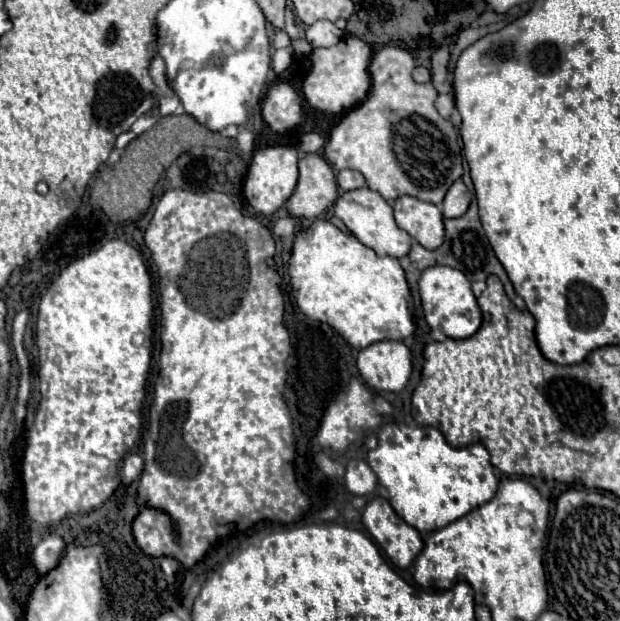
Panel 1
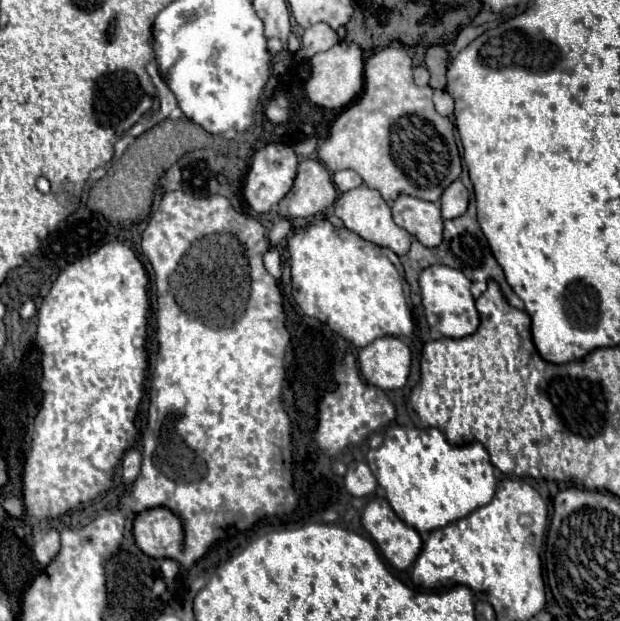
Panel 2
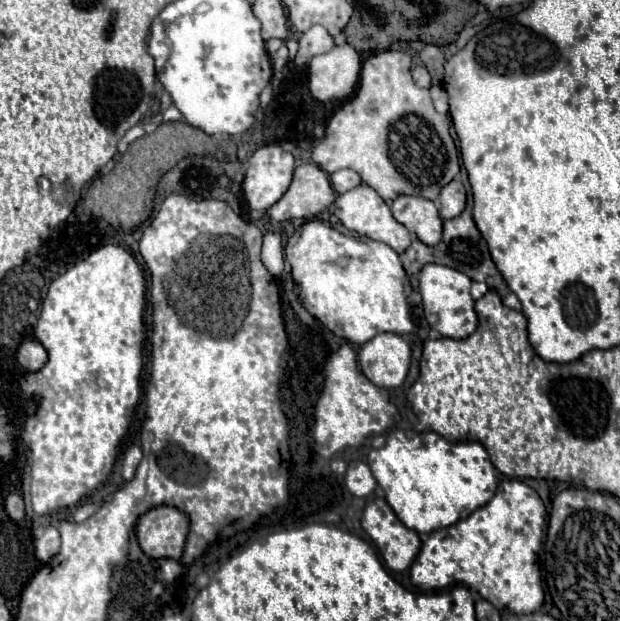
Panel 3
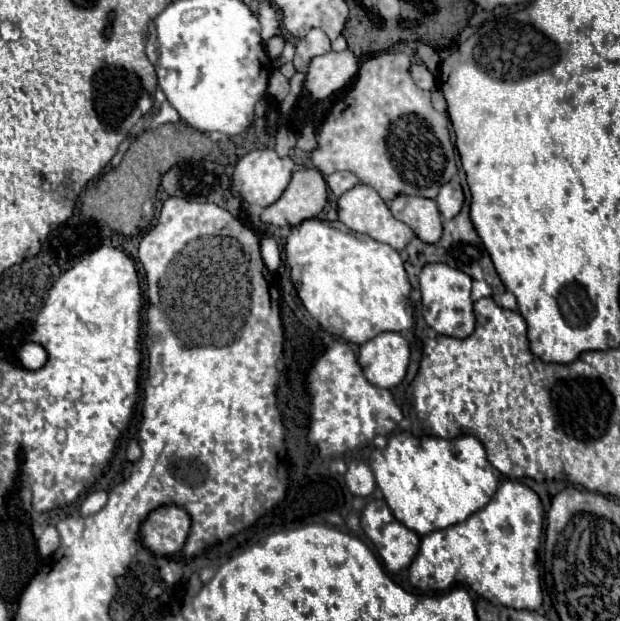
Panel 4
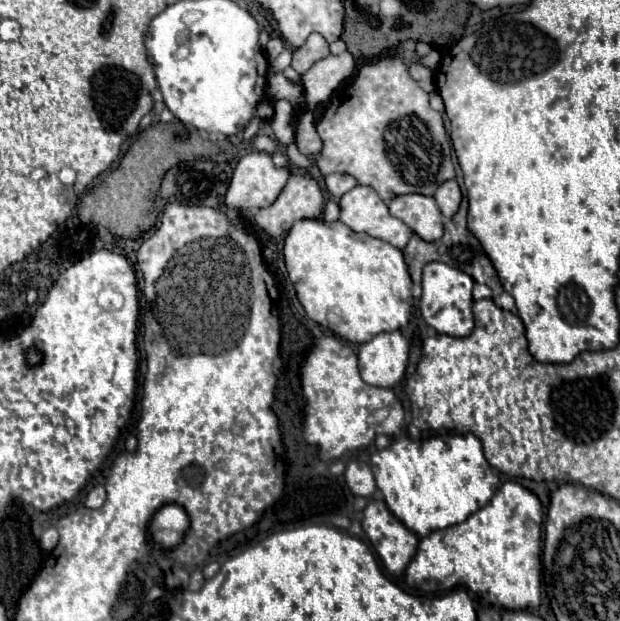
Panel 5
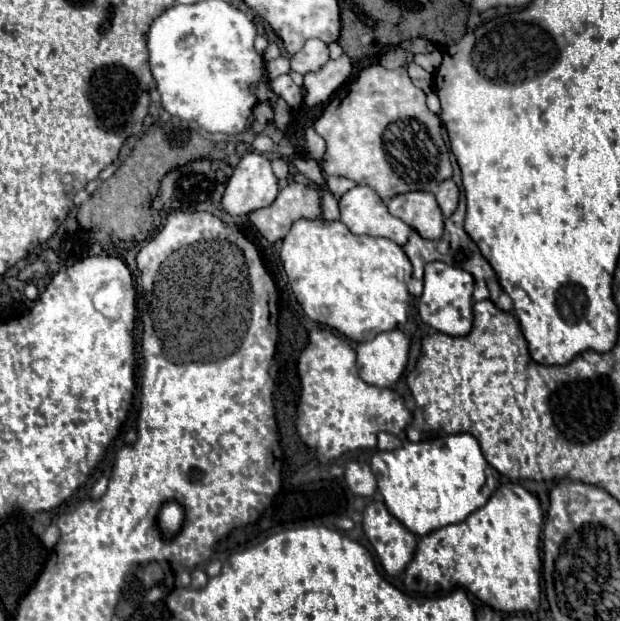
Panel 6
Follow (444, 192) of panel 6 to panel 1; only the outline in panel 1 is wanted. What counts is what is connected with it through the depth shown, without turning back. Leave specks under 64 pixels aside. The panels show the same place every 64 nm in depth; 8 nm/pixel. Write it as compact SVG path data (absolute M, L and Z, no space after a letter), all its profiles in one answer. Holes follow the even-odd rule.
M456 180L450 190L444 196L442 202L442 214L444 218L458 218L468 210L468 204L472 200L472 194L468 192L468 188L464 186L462 180Z

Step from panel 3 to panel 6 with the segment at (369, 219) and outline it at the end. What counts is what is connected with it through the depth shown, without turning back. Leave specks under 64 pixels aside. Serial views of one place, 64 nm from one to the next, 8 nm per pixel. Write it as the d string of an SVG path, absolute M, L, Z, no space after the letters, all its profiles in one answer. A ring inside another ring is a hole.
M354 186L340 198L342 222L352 234L368 234L390 238L398 246L404 246L410 236L410 226L392 216L386 204L370 186Z

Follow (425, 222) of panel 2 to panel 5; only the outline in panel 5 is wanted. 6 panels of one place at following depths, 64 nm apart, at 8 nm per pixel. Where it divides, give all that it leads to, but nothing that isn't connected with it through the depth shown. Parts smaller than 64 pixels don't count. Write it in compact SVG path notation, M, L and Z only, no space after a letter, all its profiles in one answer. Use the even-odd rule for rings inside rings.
M404 194L390 202L390 214L410 226L422 240L436 242L444 234L442 212L432 196Z

